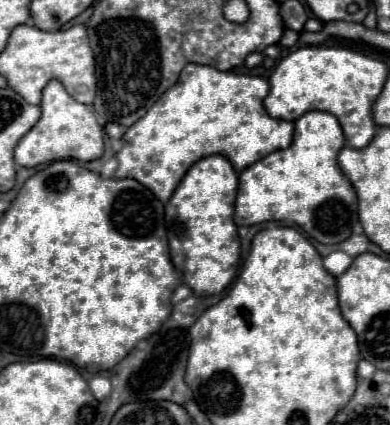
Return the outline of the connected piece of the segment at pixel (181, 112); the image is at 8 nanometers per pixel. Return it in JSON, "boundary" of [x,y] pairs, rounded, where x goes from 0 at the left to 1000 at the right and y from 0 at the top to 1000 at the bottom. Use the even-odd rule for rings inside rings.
{"boundary":[[[485,148],[454,191],[321,308],[315,346],[300,360],[305,398],[295,416],[351,421],[428,478],[479,398],[531,365],[577,365],[603,402],[623,402],[685,360],[746,341],[751,289],[700,280],[674,252],[674,233],[690,224],[690,191],[679,181]]]}

